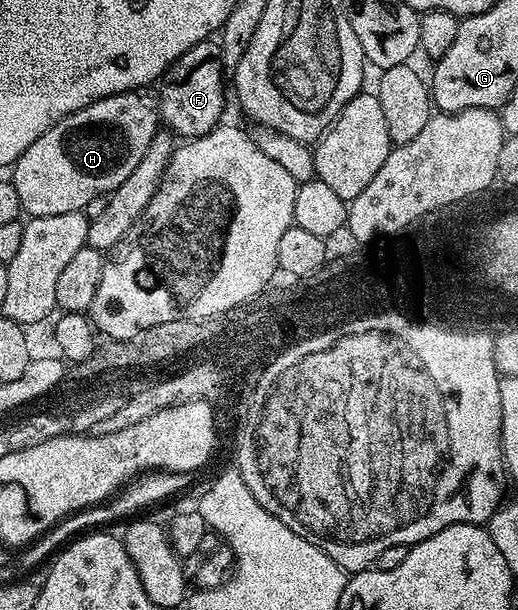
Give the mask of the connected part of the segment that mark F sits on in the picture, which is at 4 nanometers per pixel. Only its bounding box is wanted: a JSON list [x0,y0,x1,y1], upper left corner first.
[157,39,227,139]

